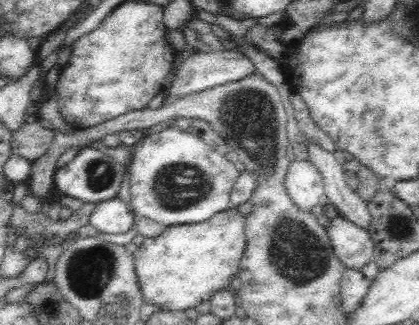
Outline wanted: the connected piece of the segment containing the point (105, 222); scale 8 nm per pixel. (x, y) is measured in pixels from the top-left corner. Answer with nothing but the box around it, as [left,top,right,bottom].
[88,197,134,235]

